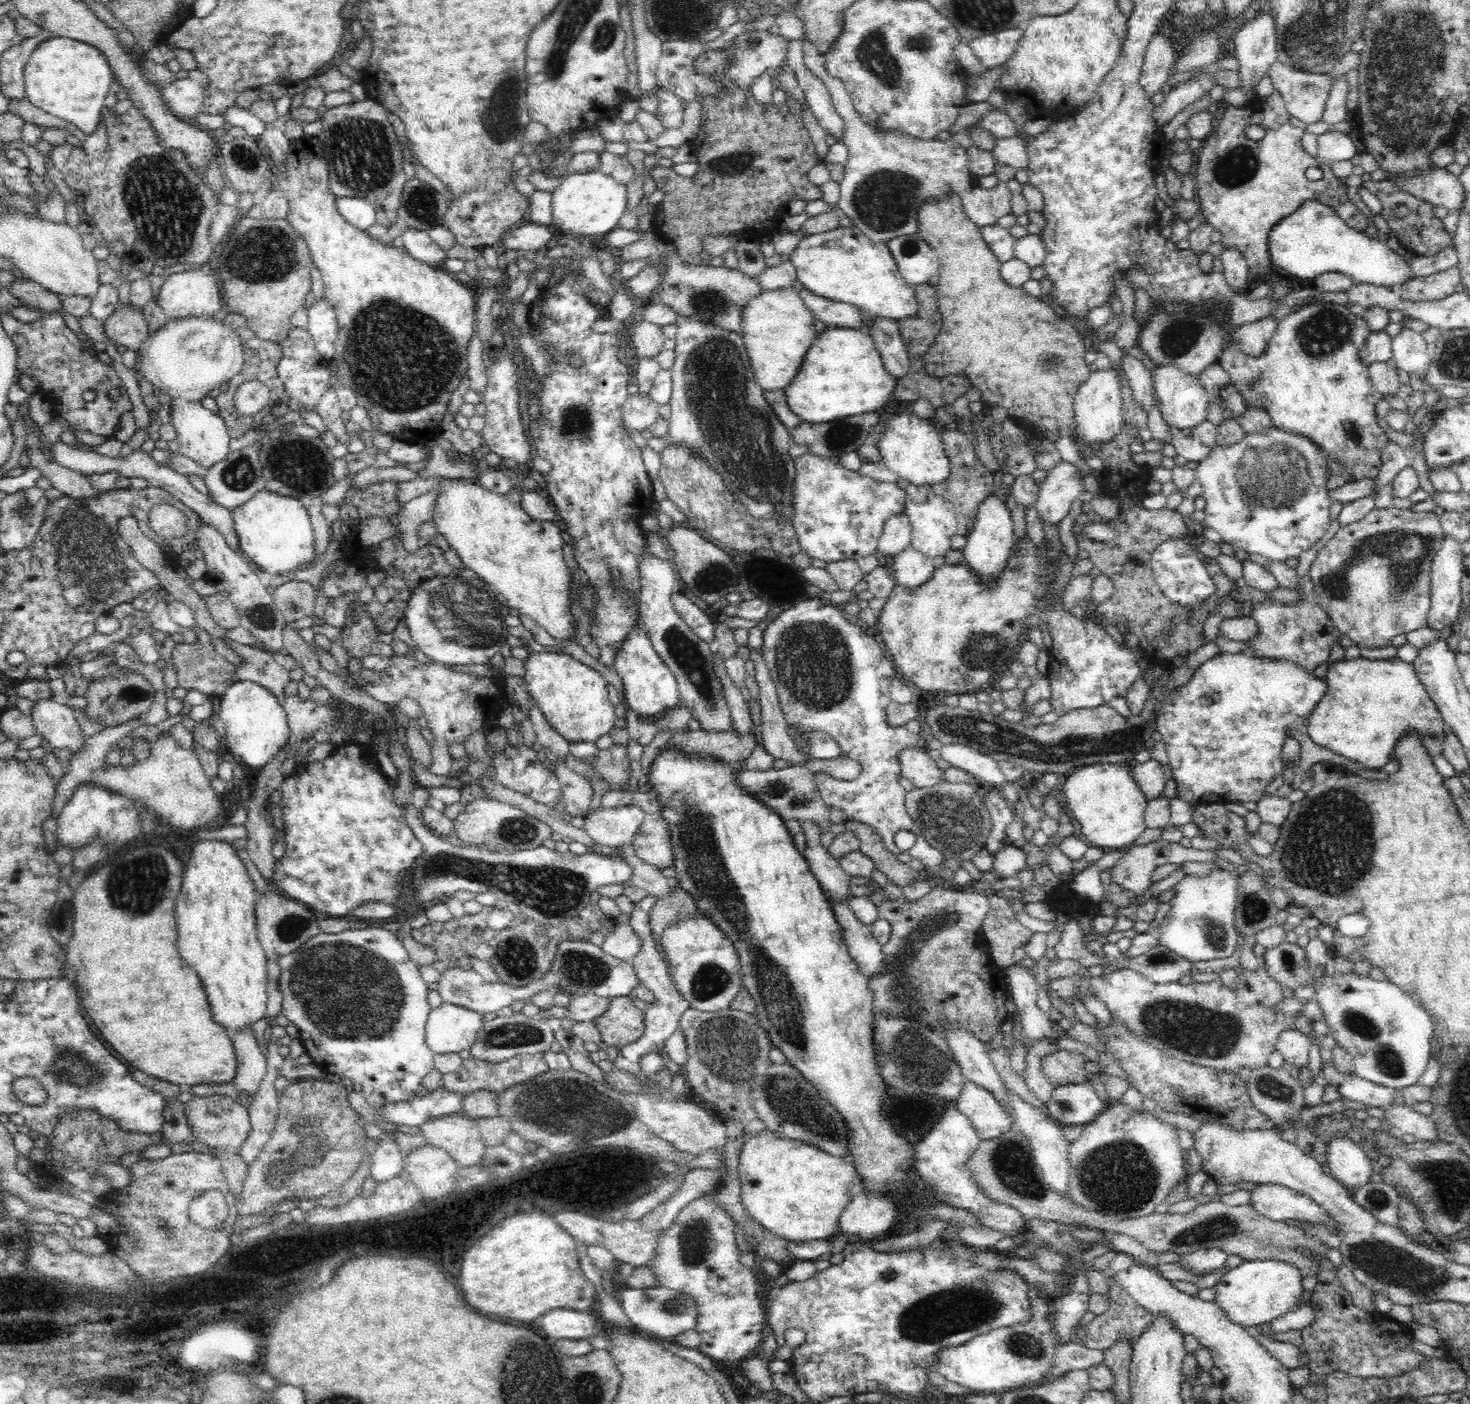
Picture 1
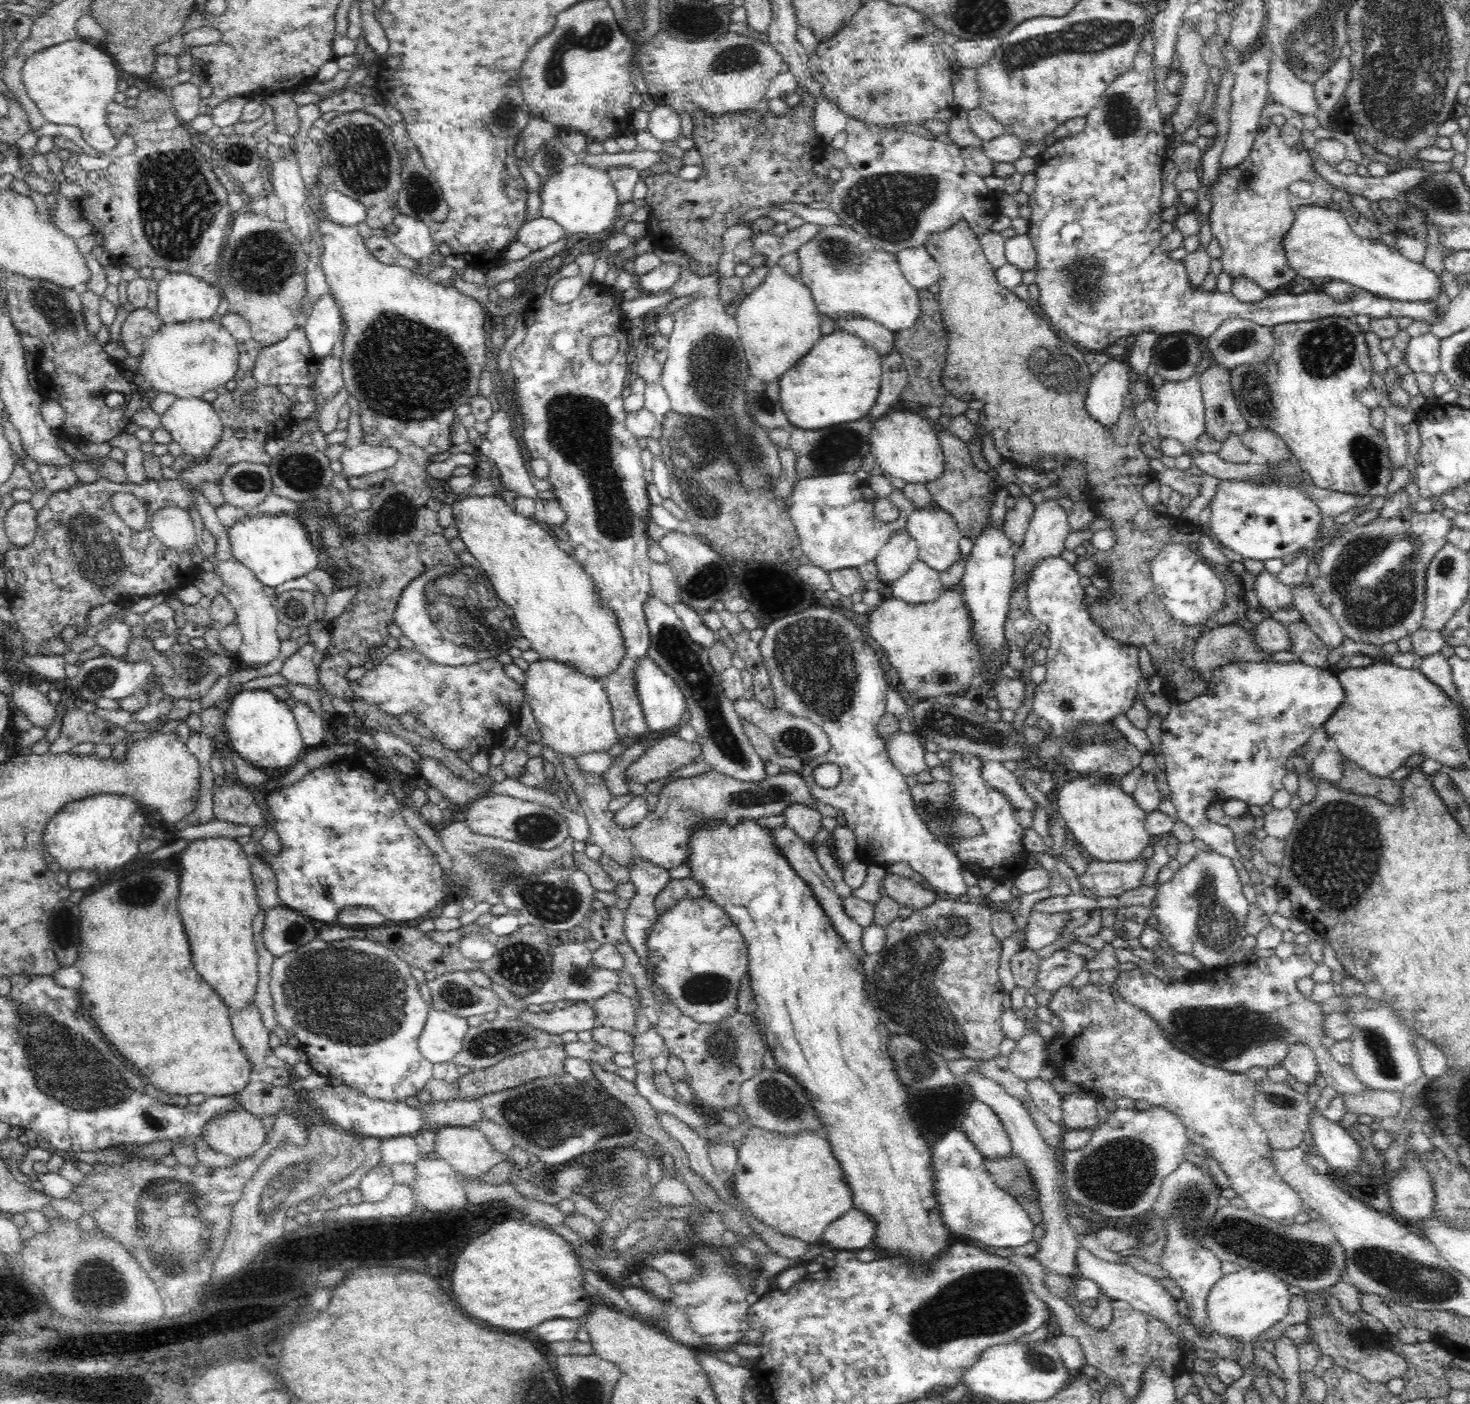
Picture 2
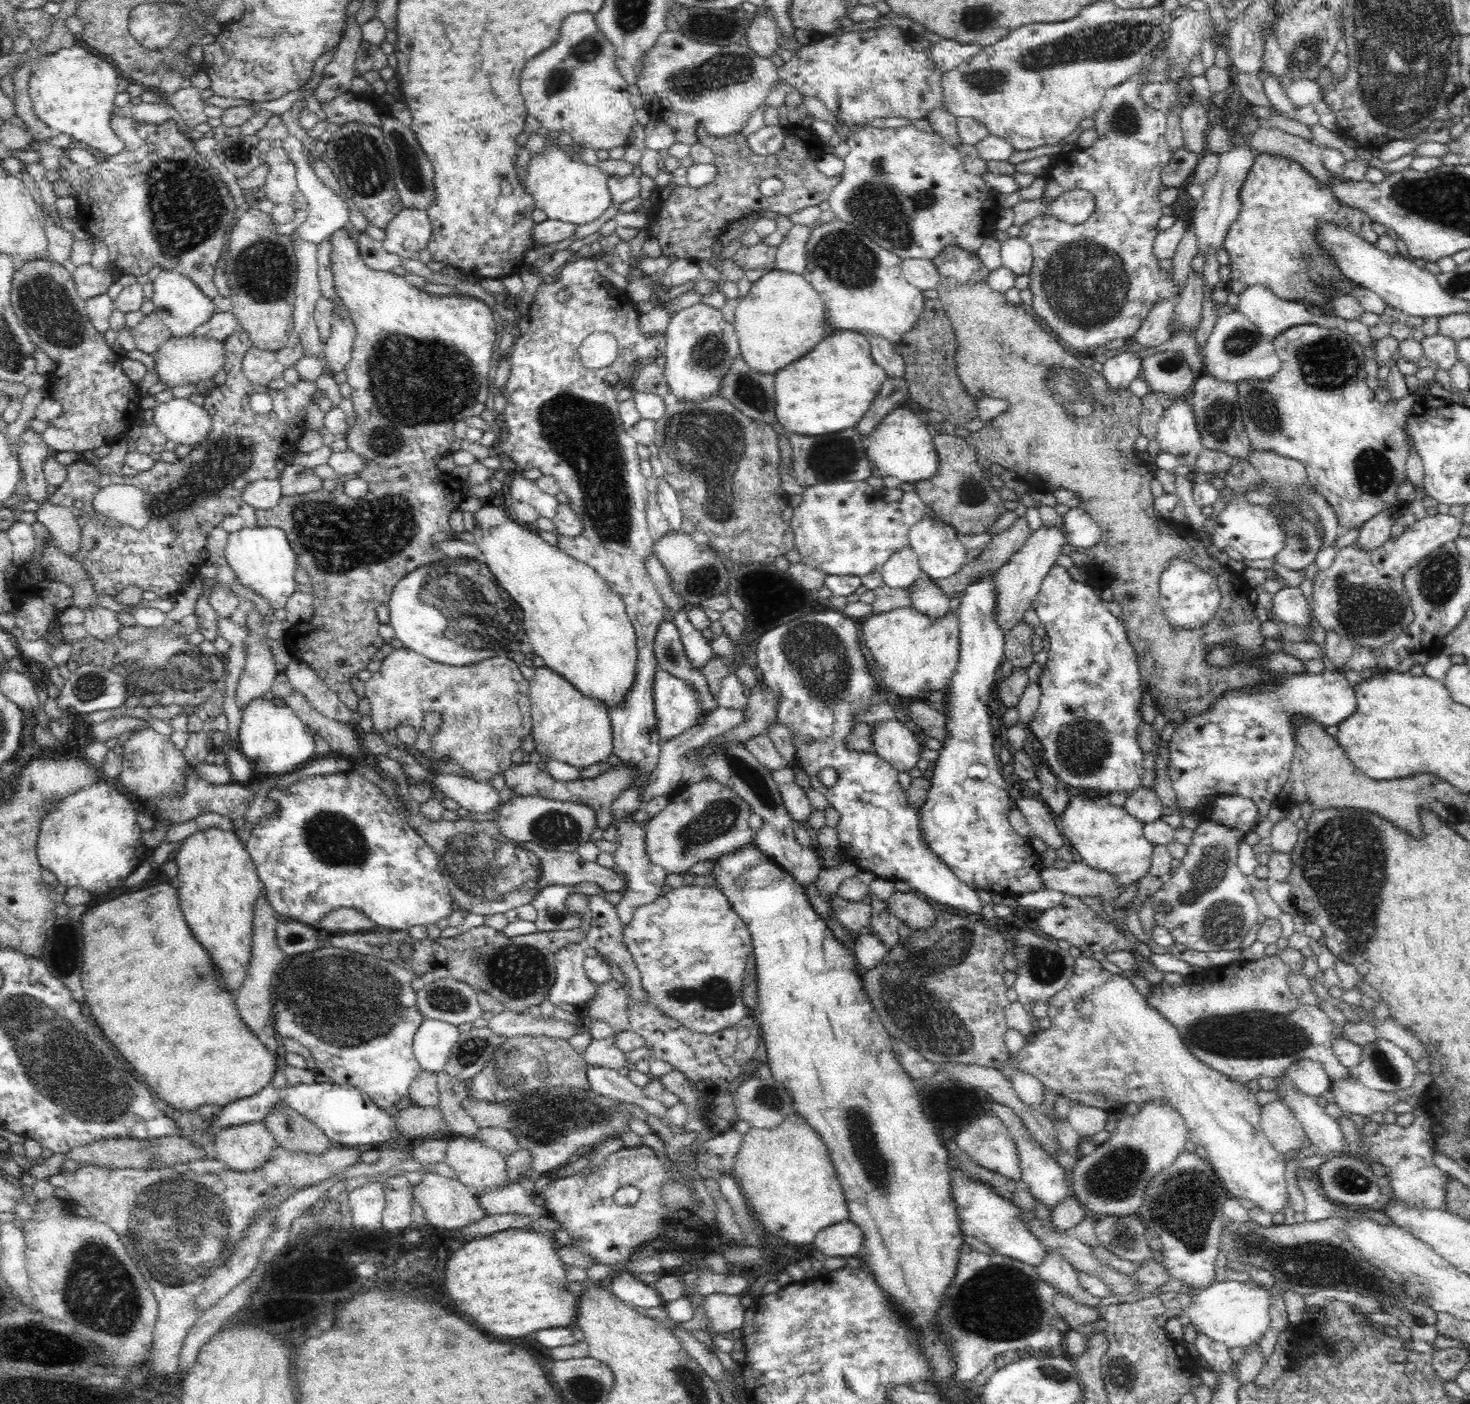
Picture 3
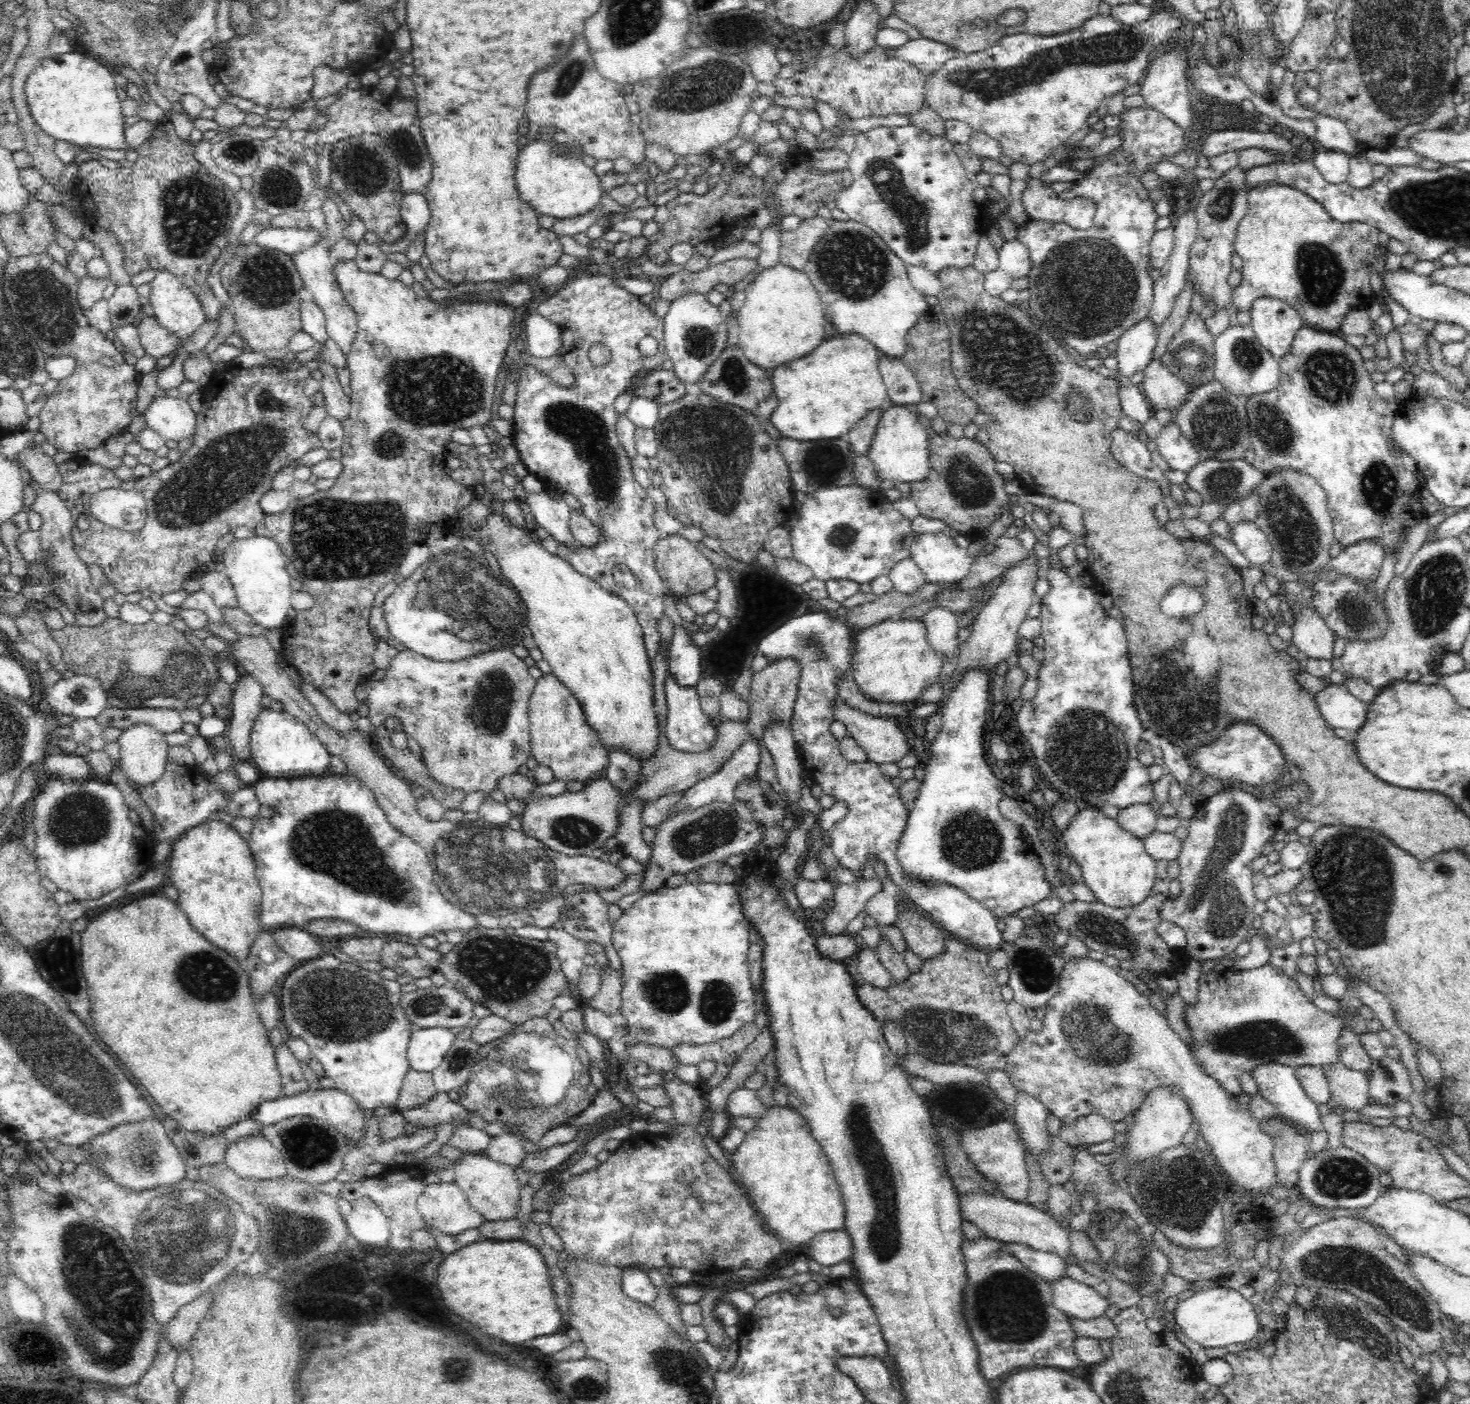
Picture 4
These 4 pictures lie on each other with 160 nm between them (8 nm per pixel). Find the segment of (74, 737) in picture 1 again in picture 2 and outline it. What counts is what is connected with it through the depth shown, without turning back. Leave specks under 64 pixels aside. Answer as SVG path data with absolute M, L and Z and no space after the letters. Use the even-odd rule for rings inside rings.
M12 683L12 707L20 709L36 728L50 728L56 718L56 705L50 703L48 695L36 687L24 683Z

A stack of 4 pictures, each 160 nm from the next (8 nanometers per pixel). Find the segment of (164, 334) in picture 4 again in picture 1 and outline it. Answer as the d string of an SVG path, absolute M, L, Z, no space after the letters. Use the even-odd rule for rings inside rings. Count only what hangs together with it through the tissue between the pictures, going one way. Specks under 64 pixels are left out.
M134 306L117 308L111 316L102 321L104 334L115 342L124 345L130 350L138 351L140 345L151 334L144 319L142 309Z

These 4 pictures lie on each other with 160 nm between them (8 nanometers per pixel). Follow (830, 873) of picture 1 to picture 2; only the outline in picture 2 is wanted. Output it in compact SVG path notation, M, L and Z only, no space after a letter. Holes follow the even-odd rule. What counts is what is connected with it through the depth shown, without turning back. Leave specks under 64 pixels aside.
M792 804L782 812L785 825L796 831L796 834L814 851L818 843L814 842L814 836L822 829L822 815L817 809L803 804Z

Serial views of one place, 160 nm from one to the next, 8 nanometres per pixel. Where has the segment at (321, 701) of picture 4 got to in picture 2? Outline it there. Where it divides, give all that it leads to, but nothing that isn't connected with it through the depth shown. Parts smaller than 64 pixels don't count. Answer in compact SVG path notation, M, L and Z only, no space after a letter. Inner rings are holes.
M313 643L304 644L296 653L287 658L282 665L280 674L290 683L298 683L317 690L319 683L317 666L312 663L316 648Z

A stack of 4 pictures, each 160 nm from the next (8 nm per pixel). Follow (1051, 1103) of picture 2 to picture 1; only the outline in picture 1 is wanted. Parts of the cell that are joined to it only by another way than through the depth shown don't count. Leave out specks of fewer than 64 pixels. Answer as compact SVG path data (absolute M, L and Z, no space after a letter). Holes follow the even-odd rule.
M1044 1039L1038 1041L1027 1052L1026 1070L1022 1076L1032 1093L1040 1100L1045 1102L1051 1097L1054 1092L1054 1086L1045 1078L1042 1071L1041 1056L1048 1054L1049 1051L1055 1049L1054 1040Z

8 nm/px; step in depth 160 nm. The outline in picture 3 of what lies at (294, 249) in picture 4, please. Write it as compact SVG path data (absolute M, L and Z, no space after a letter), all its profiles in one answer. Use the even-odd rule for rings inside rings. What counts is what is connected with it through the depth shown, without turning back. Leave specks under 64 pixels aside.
M289 134L283 139L281 146L286 151L289 159L293 160L299 192L306 198L306 202L308 202L307 209L309 211L306 221L300 224L288 237L290 237L290 241L293 244L296 244L295 242L300 239L304 239L304 241L319 245L322 240L330 238L333 232L339 231L347 226L350 208L346 201L342 200L334 190L326 187L316 173L314 173L314 170L310 167L310 163L308 163L306 154L304 154L304 147L300 139Z

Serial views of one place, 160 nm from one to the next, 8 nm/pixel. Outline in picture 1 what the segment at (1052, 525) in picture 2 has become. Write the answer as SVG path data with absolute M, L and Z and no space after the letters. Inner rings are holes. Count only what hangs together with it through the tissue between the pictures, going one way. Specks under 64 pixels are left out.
M1064 460L1048 471L1046 480L1039 486L1035 503L1041 524L1058 526L1068 516L1069 508L1083 492L1084 475L1076 464Z

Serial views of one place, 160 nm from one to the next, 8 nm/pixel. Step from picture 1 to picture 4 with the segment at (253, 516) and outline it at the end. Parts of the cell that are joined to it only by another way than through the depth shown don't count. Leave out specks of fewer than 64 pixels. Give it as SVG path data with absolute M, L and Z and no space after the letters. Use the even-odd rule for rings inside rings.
M258 536L236 540L225 548L223 553L224 570L234 586L238 608L249 614L256 621L256 625L264 629L280 628L287 620L294 592L290 586L292 577L286 568L287 561L288 558L277 542Z

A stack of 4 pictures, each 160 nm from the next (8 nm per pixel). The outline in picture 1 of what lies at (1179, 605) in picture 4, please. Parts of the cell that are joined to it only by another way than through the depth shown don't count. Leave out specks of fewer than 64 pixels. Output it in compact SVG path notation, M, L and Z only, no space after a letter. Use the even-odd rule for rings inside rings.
M1181 539L1166 540L1157 545L1151 554L1151 567L1155 582L1163 591L1163 594L1180 606L1193 609L1200 606L1206 598L1210 598L1216 592L1216 585L1212 577L1206 571L1200 553L1194 544Z

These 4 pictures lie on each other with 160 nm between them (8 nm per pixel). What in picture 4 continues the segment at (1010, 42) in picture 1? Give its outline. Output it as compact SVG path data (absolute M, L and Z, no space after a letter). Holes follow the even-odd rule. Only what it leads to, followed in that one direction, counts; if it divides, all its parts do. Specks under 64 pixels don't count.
M926 38L909 40L904 46L887 51L887 54L898 60L908 61L927 75L936 72L947 60L962 56L946 44L940 44L936 40Z

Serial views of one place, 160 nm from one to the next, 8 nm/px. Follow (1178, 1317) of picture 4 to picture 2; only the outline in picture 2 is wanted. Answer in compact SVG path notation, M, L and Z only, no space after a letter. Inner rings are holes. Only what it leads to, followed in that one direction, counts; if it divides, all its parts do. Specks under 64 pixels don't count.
M1239 1267L1237 1272L1223 1275L1210 1289L1207 1298L1206 1310L1210 1316L1210 1328L1242 1344L1250 1342L1288 1314L1292 1296L1288 1286L1276 1273L1250 1267Z

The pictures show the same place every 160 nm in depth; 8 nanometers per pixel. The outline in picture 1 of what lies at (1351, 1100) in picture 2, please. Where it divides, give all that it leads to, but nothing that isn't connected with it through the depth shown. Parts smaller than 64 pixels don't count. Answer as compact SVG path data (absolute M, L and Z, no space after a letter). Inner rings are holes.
M1390 1104L1382 1109L1390 1126L1396 1126L1403 1134L1411 1134L1417 1141L1436 1142L1439 1140L1436 1123L1430 1116L1412 1109L1412 1106Z

